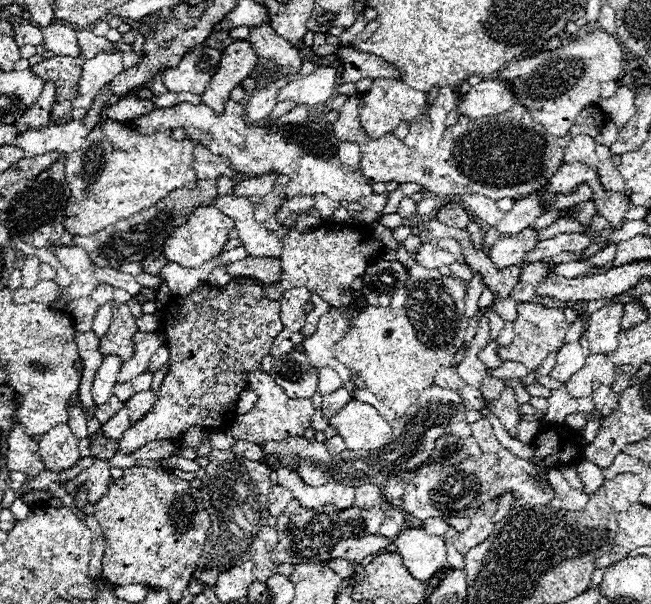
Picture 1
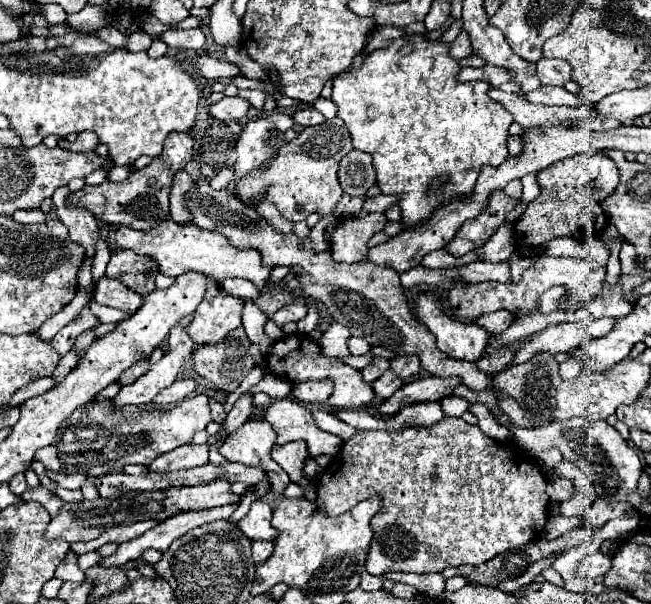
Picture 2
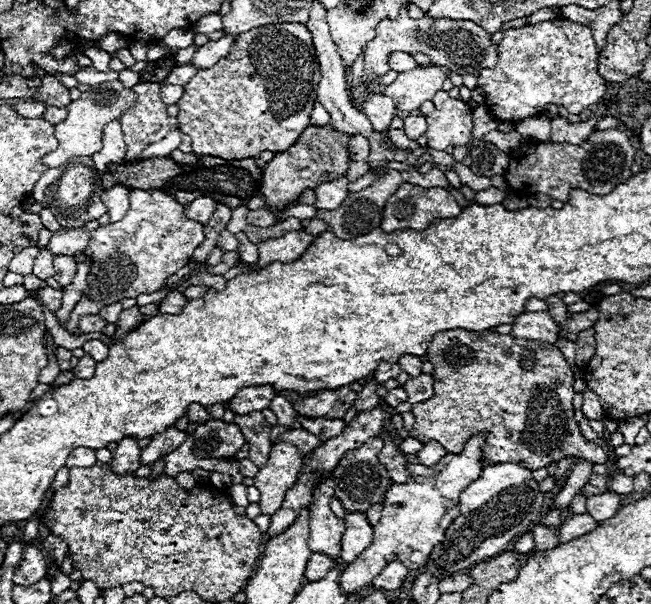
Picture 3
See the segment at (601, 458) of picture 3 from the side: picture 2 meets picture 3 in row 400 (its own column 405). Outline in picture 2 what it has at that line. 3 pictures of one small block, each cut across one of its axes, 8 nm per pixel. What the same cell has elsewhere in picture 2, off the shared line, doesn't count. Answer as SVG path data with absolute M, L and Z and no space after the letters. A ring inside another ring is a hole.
M444 416L440 422L432 424L432 426L404 426L400 430L388 432L388 430L358 430L350 440L346 440L340 448L340 452L334 456L334 464L330 462L328 468L324 468L316 490L318 490L318 498L324 504L324 514L328 516L336 516L342 514L346 508L352 508L352 502L360 502L366 500L370 496L382 496L382 508L380 512L372 518L372 528L374 528L374 540L372 540L372 548L368 552L366 558L366 570L374 576L380 574L388 574L388 572L416 572L416 574L426 574L426 572L442 572L448 566L462 566L462 564L484 564L490 558L510 550L510 548L520 548L532 540L536 540L538 536L542 536L544 526L548 522L548 514L546 514L546 504L548 504L548 496L546 496L546 476L542 476L540 468L536 466L536 462L522 450L518 448L518 444L514 440L506 440L506 442L498 442L488 438L478 426L470 426L466 424L462 418L450 418Z

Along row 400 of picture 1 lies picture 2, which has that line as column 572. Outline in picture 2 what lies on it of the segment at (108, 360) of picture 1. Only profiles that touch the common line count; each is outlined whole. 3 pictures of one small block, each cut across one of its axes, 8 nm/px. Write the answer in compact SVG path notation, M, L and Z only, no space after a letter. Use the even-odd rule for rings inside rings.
M542 86L538 90L524 94L524 100L532 104L548 104L548 106L578 106L580 104L578 94L570 94L560 86L552 86L552 88Z

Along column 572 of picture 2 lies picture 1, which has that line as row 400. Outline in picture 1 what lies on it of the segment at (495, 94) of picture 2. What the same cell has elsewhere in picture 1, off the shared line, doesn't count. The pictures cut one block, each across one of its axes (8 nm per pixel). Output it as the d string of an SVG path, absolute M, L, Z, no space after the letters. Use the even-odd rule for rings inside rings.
M112 396L108 402L104 402L104 404L100 404L100 406L96 408L96 420L98 420L100 424L106 424L122 406L124 406L124 404L122 404L118 398Z

